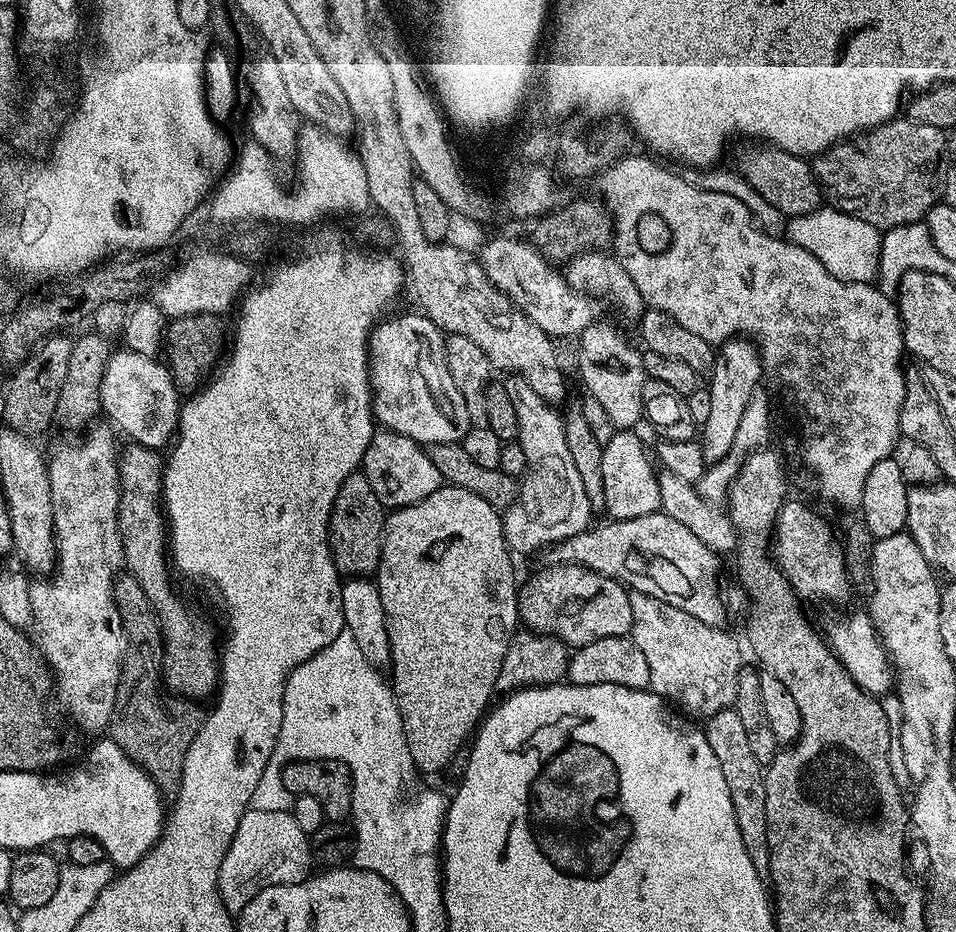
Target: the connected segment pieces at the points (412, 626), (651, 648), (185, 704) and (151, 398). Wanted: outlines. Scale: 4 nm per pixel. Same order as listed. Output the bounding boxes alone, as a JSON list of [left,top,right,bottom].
[[374,486,520,773],[630,591,742,718],[106,610,202,798],[100,351,181,449]]

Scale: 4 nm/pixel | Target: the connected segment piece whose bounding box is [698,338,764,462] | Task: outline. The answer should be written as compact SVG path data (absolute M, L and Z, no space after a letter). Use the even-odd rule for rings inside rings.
M733 338L719 345L710 369L706 387L710 394L710 415L702 425L698 439L704 457L710 462L722 460L733 455L734 438L738 438L738 426L742 423L742 410L750 402L750 394L761 383L764 368L760 365L757 345L747 338Z

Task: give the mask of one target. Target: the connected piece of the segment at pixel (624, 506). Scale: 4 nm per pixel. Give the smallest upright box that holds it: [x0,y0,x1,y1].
[602,434,661,520]

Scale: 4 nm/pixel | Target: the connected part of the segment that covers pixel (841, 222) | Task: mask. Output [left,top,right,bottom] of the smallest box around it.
[787,206,881,284]

